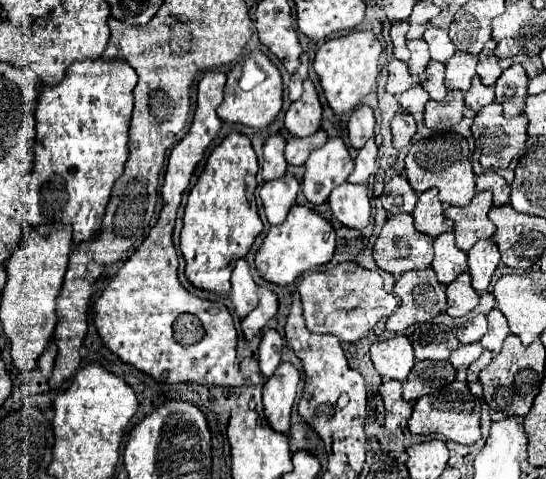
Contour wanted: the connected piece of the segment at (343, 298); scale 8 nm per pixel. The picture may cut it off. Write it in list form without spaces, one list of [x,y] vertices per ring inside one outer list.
[[[343,261],[333,269],[313,271],[305,275],[299,283],[299,293],[303,301],[303,317],[307,321],[307,329],[313,333],[331,333],[339,337],[339,341],[355,343],[385,317],[393,315],[399,307],[395,295],[383,291],[383,279],[379,271],[365,269],[355,261]]]

